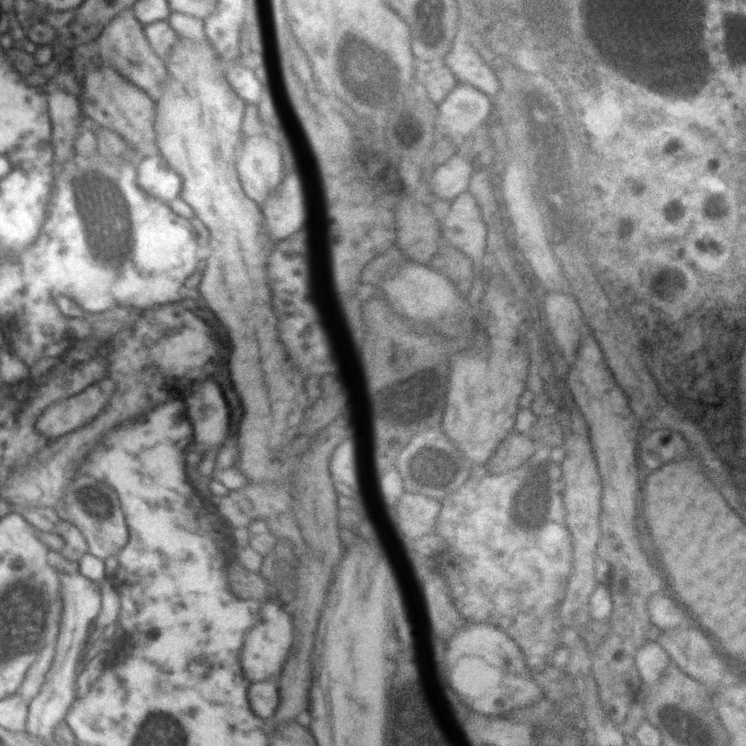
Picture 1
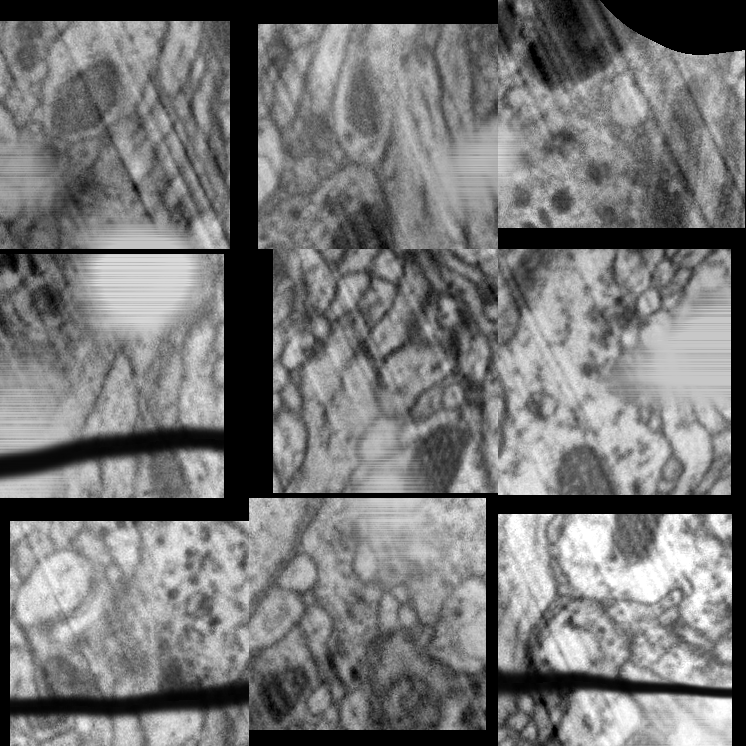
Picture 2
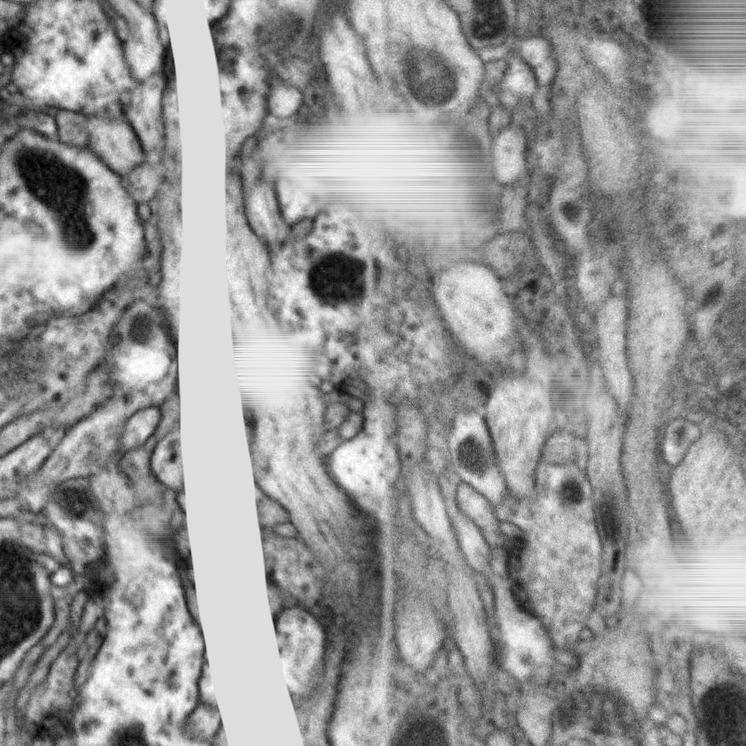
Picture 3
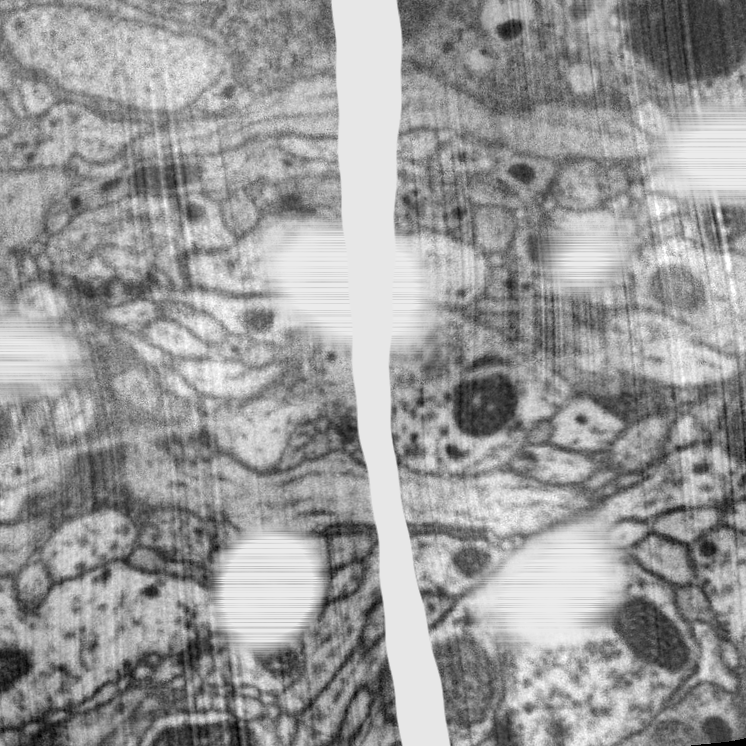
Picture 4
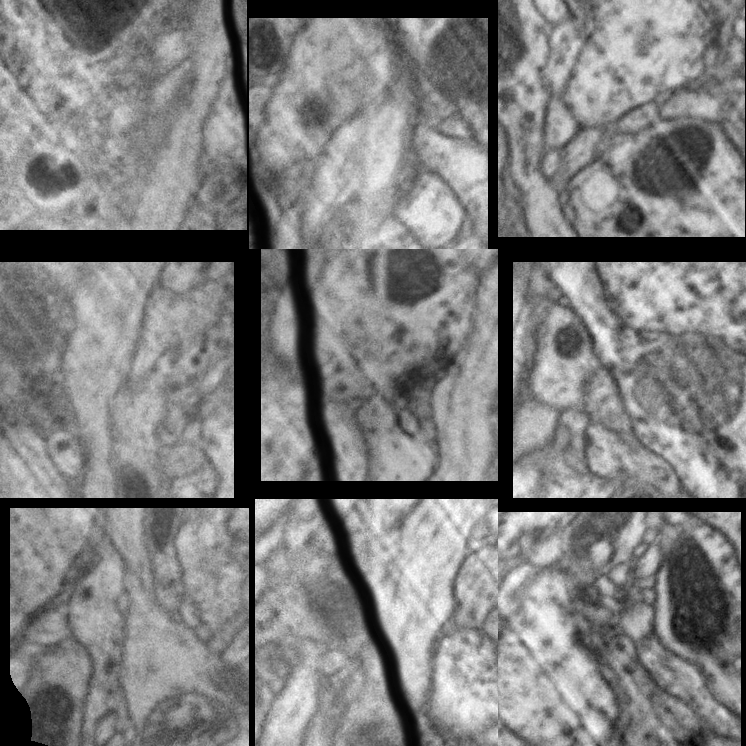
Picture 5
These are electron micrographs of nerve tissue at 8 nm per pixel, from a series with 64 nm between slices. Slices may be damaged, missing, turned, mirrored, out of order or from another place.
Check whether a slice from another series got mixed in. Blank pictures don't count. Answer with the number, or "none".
none

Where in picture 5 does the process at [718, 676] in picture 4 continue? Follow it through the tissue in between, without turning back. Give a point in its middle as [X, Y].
[697, 103]

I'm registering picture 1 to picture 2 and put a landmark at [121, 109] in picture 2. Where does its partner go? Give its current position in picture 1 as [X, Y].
[334, 87]

